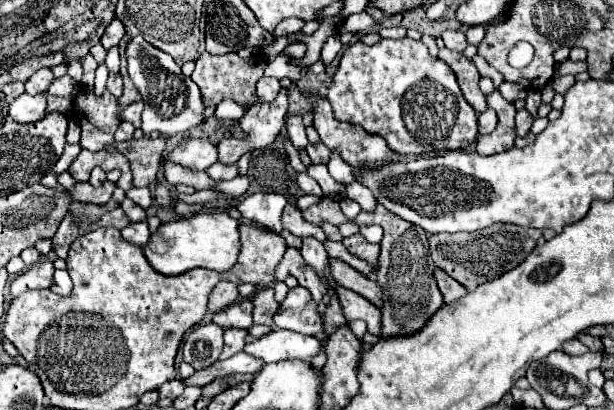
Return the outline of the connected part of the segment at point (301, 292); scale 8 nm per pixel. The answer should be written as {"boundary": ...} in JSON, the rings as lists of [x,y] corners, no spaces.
{"boundary":[[[300,285],[288,291],[284,303],[272,319],[276,327],[290,329],[302,335],[324,333],[322,317],[318,315],[318,305],[312,301],[310,291]]]}

